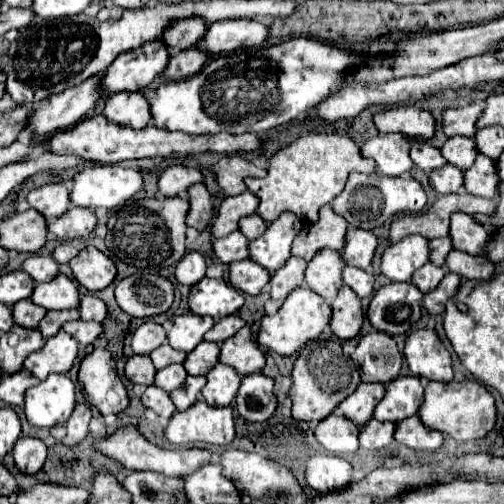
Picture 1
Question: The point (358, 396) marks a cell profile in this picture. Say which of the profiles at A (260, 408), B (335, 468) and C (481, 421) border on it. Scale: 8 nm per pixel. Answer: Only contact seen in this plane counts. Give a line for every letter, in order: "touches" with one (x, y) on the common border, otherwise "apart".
A: apart
B: apart
C: apart

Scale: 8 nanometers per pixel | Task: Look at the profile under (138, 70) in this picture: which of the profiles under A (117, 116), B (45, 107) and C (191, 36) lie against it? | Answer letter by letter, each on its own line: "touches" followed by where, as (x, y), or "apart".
A: touches (121, 90)
B: touches (101, 87)
C: touches (165, 42)

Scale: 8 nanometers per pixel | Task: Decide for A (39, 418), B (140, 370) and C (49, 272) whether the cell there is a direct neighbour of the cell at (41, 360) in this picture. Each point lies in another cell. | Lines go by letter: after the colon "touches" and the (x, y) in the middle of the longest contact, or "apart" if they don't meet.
A: touches (52, 373)
B: apart
C: apart

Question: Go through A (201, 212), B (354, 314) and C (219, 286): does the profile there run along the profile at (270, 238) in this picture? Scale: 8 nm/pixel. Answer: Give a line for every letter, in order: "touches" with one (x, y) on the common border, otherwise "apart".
A: apart
B: apart
C: apart

